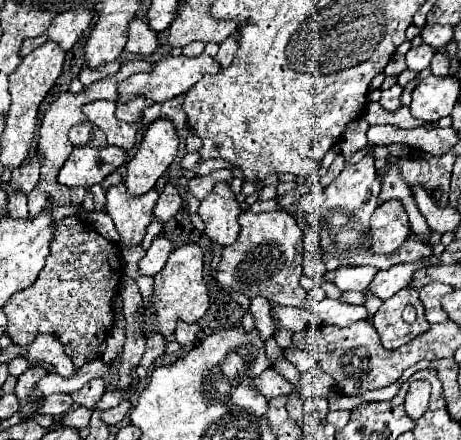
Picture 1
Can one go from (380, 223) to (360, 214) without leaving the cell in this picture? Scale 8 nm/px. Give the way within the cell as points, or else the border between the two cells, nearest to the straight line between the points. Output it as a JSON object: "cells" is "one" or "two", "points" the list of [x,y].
{"cells":"two","points":[[380,204],[375,209],[370,220],[370,252],[374,252],[374,254],[391,254],[403,245],[410,236]]}

